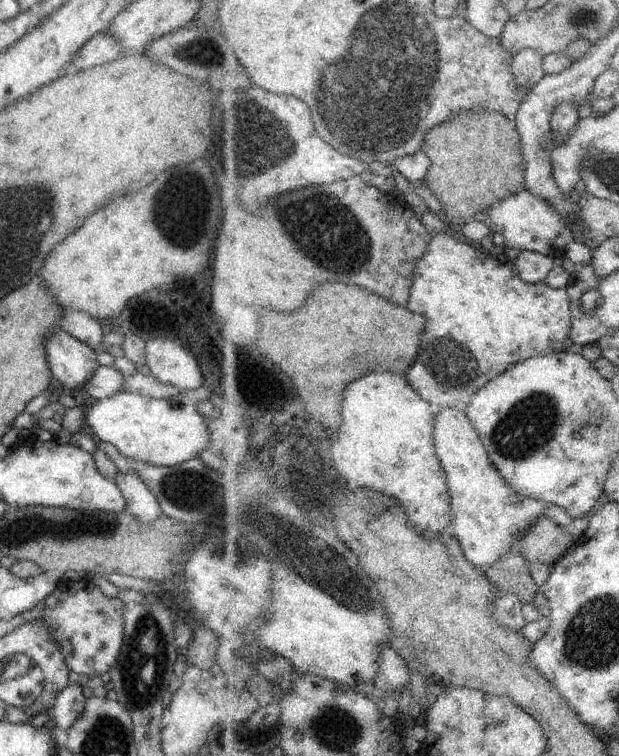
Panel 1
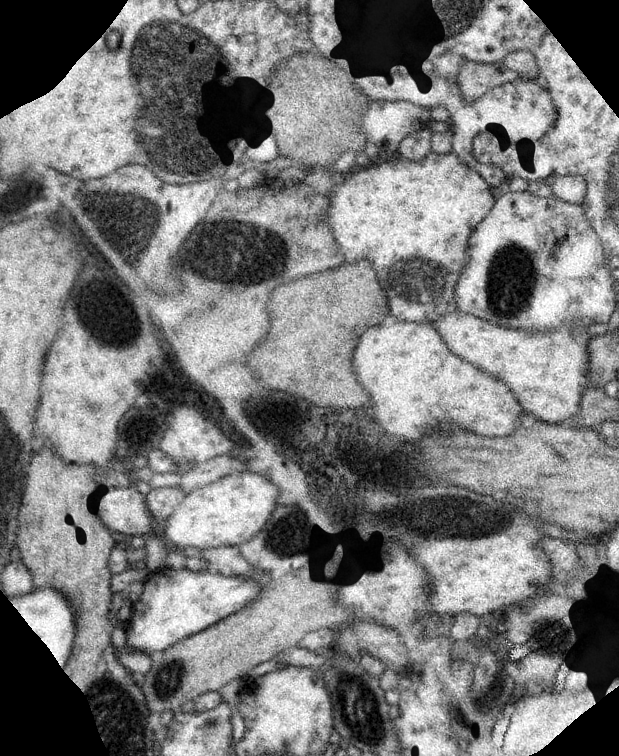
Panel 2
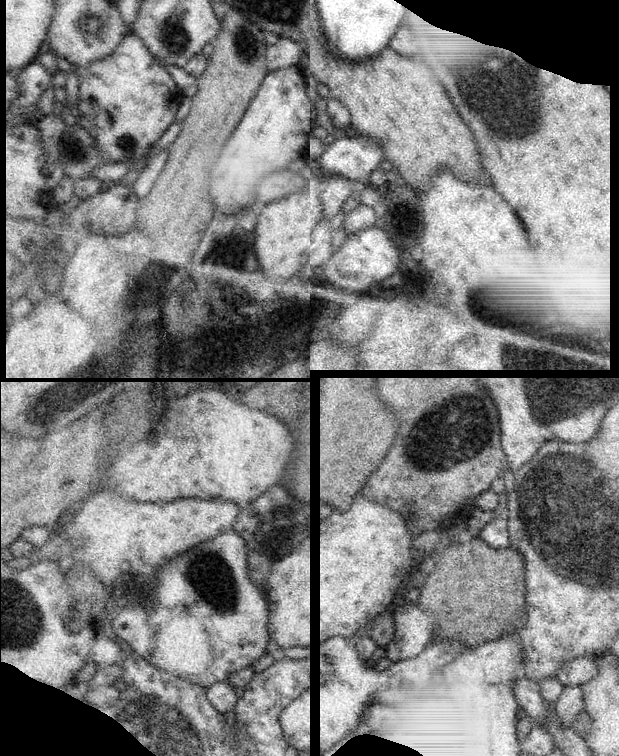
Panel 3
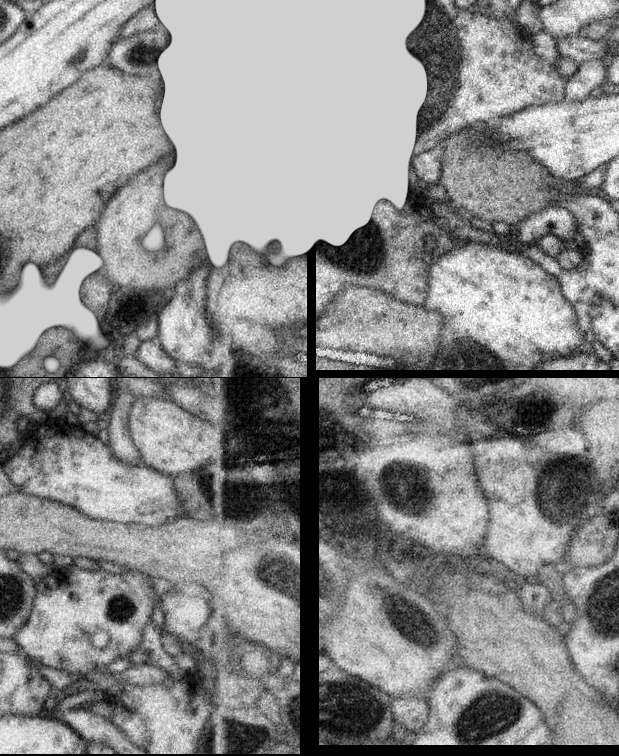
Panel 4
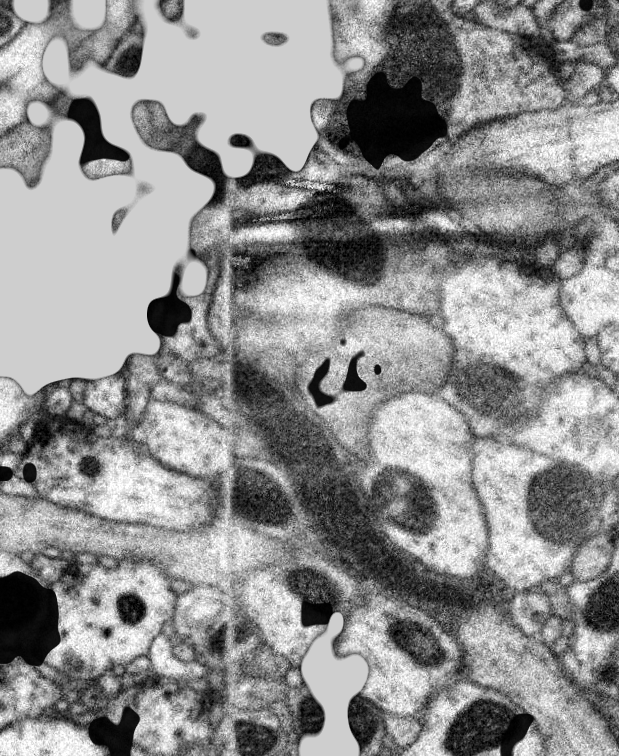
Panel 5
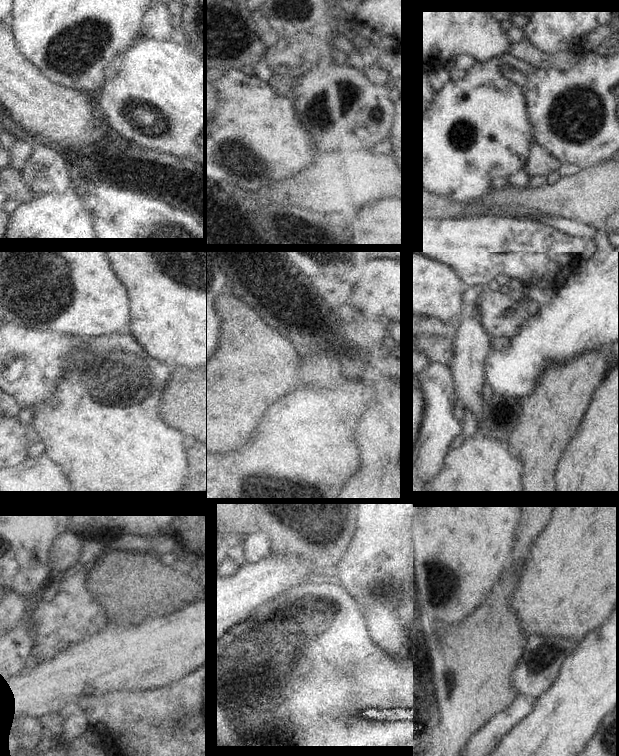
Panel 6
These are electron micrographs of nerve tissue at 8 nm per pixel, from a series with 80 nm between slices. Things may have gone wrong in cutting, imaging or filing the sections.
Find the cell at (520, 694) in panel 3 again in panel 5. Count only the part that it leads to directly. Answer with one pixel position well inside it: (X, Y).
(587, 78)

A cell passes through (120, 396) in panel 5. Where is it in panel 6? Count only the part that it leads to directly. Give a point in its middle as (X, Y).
(500, 313)

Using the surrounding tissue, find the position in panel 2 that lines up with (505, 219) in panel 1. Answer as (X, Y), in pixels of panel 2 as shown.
(365, 132)

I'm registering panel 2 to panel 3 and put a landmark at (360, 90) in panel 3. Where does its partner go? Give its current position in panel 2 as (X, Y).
(90, 560)

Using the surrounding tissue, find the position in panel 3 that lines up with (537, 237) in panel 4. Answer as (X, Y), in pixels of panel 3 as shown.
(397, 624)

